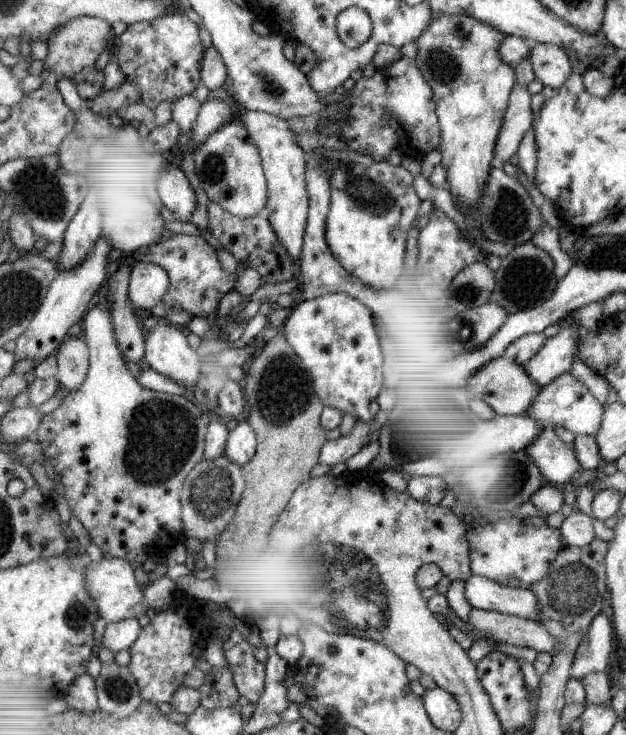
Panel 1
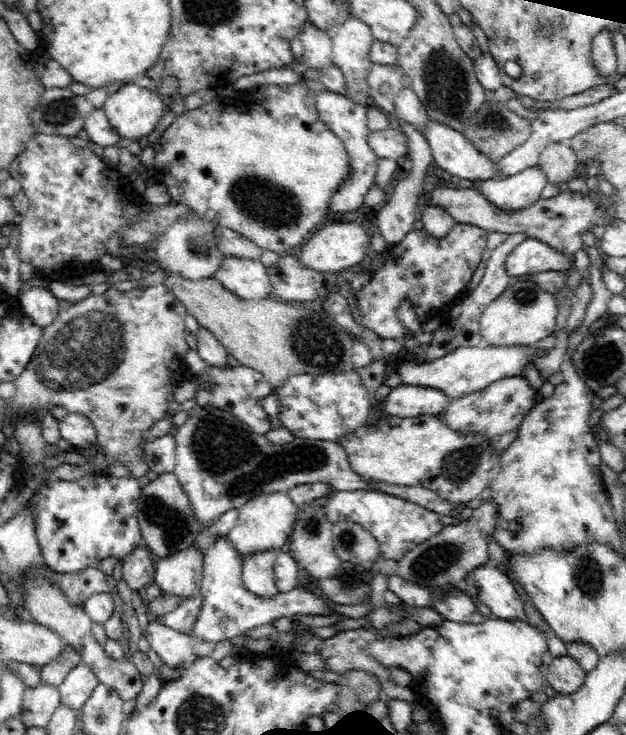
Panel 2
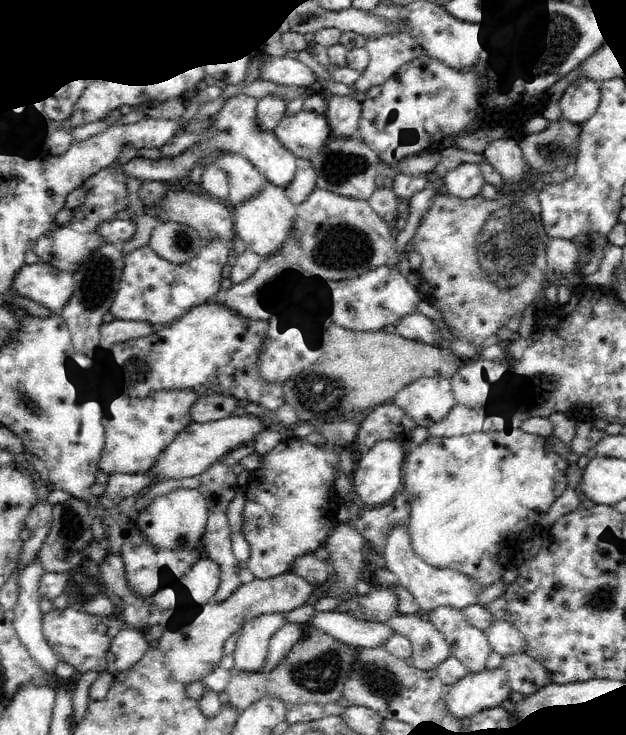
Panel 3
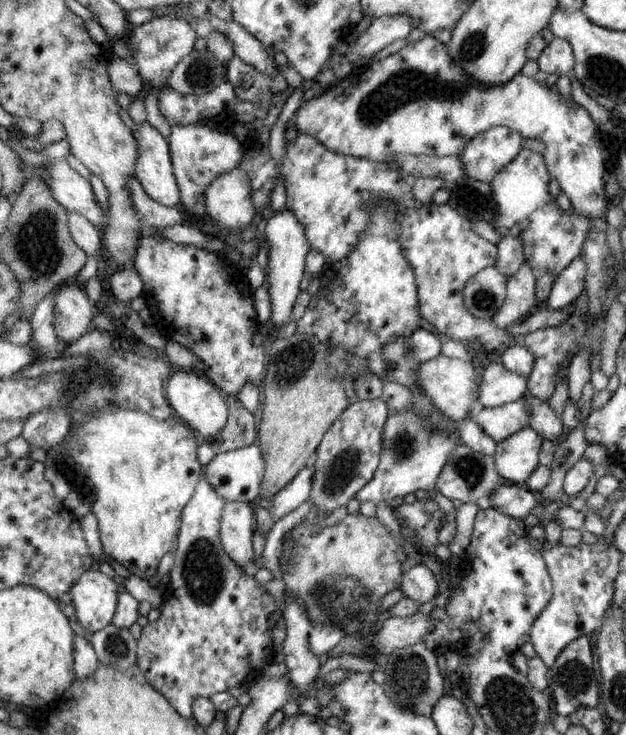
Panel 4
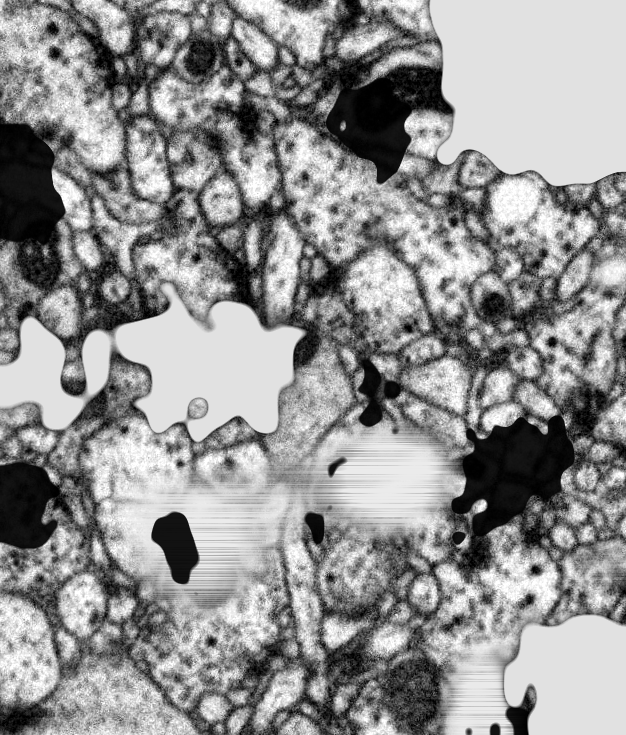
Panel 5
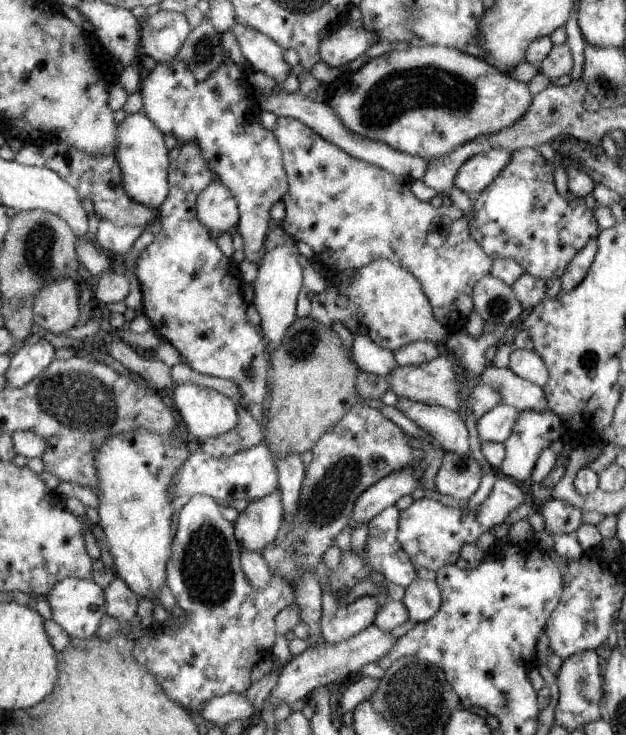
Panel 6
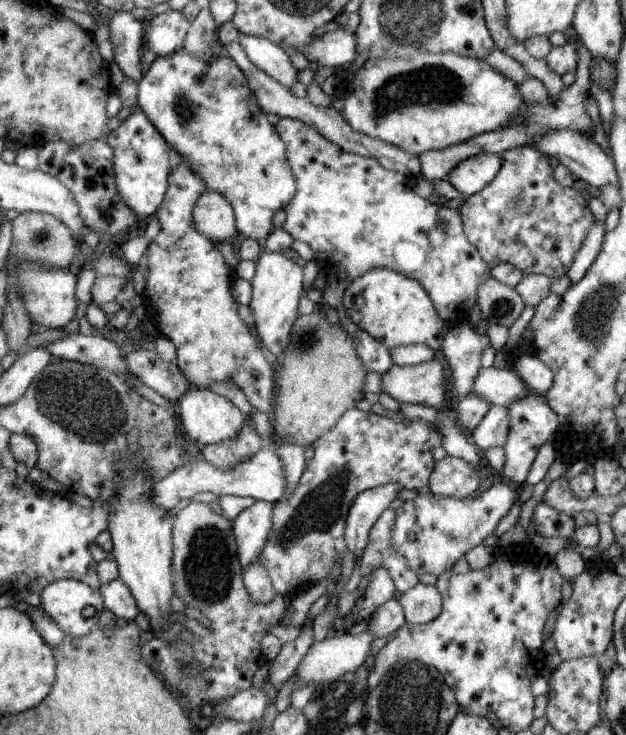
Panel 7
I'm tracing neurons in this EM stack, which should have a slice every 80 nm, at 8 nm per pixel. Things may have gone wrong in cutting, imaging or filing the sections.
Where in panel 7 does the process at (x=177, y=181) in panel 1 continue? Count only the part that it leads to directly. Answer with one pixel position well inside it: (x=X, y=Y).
(x=143, y=155)

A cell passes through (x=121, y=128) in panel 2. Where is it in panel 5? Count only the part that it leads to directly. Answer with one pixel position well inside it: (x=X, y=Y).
(x=82, y=603)

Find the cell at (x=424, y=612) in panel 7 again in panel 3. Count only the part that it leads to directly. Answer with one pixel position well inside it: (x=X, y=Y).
(x=467, y=180)

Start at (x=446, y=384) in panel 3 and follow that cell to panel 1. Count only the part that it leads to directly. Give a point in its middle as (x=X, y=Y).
(x=242, y=446)

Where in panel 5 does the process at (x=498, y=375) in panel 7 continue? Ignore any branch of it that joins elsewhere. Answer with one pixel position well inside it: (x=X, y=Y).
(x=529, y=395)

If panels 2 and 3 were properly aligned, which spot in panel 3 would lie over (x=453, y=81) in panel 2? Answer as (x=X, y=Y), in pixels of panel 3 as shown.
(x=375, y=687)

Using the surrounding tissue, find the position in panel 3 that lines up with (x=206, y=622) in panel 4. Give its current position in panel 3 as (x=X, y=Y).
(x=582, y=365)

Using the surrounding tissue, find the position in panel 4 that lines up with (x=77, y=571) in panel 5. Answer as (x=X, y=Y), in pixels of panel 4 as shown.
(x=84, y=572)

